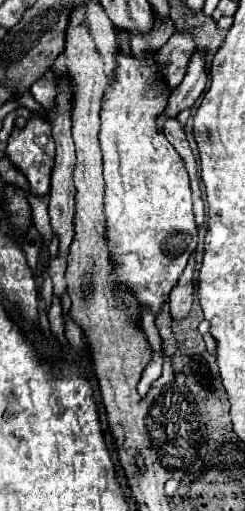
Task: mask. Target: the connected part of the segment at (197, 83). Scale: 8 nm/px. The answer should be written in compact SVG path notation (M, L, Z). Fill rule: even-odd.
M194 53L190 63L188 63L188 69L186 69L186 77L184 81L172 91L170 95L170 101L168 101L168 107L164 111L164 115L158 119L158 125L162 127L164 121L170 117L170 115L178 115L180 111L188 109L194 105L194 101L204 93L206 89L206 81L208 81L208 75L206 75L206 57L204 53Z

